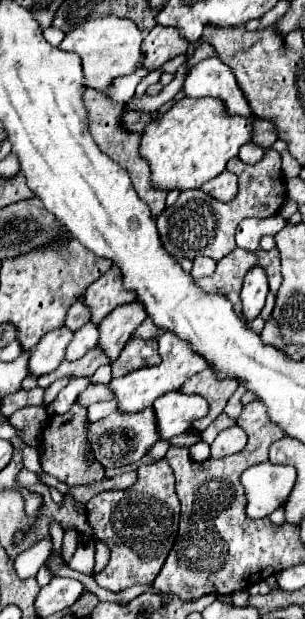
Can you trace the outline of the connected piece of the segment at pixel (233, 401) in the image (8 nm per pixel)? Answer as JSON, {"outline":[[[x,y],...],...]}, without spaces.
{"outline":[[[239,384],[238,388],[229,399],[224,409],[224,412],[231,418],[237,419],[242,412],[243,404],[241,403],[241,398],[246,393],[246,388],[243,384]]]}

